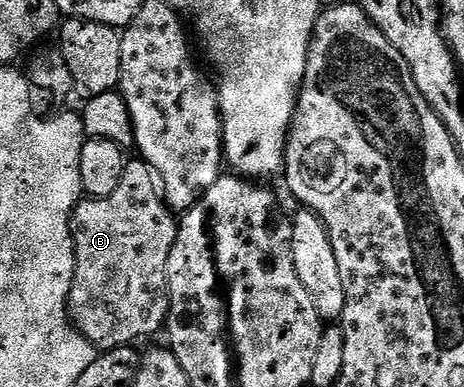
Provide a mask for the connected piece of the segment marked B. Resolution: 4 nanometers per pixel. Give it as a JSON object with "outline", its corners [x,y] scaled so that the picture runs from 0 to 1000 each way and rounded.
{"outline":[[[293,406],[289,416],[269,419],[263,468],[254,475],[254,488],[237,499],[237,509],[226,514],[200,514],[196,509],[175,512],[172,525],[155,553],[155,618],[164,625],[164,729],[159,734],[159,791],[151,814],[162,840],[194,884],[198,884],[218,910],[241,907],[248,897],[274,897],[291,889],[291,876],[310,876],[317,866],[328,866],[336,853],[351,848],[362,829],[362,801],[366,798],[366,767],[362,765],[362,677],[366,674],[366,643],[375,643],[379,599],[384,594],[384,566],[369,535],[353,522],[349,486],[336,460],[323,424],[308,411]]]}

